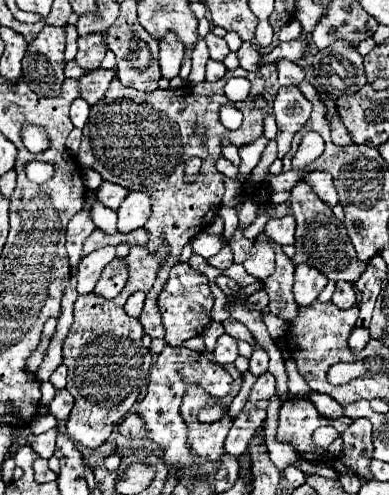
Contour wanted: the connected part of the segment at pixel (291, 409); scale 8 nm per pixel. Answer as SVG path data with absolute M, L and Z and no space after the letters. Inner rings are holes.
M289 398L289 400L285 400L285 404L281 406L281 412L279 412L279 428L277 428L277 440L279 442L291 442L295 448L297 448L297 452L299 452L299 456L301 458L305 458L305 460L311 460L311 462L319 462L319 460L333 460L333 458L337 458L339 454L341 454L341 446L343 446L343 440L341 440L341 436L331 444L331 446L327 446L325 450L323 448L319 448L315 442L313 442L313 432L319 428L319 426L325 426L325 424L331 424L339 434L343 434L349 426L351 426L351 418L347 418L347 416L341 416L341 418L337 418L337 420L327 420L327 418L323 418L317 410L315 410L315 406L313 406L313 402L311 400L307 400L307 398Z

